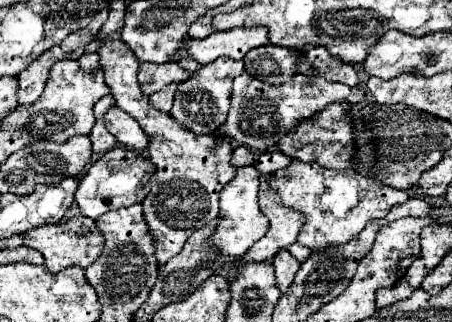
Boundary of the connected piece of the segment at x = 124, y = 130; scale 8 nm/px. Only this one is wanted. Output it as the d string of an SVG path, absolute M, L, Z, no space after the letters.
M113 106L105 112L103 122L107 126L107 130L117 138L119 144L123 144L125 148L143 152L149 144L149 136L145 136L145 132L141 130L141 126L137 124L135 118L131 118L129 114L125 114L121 108Z

